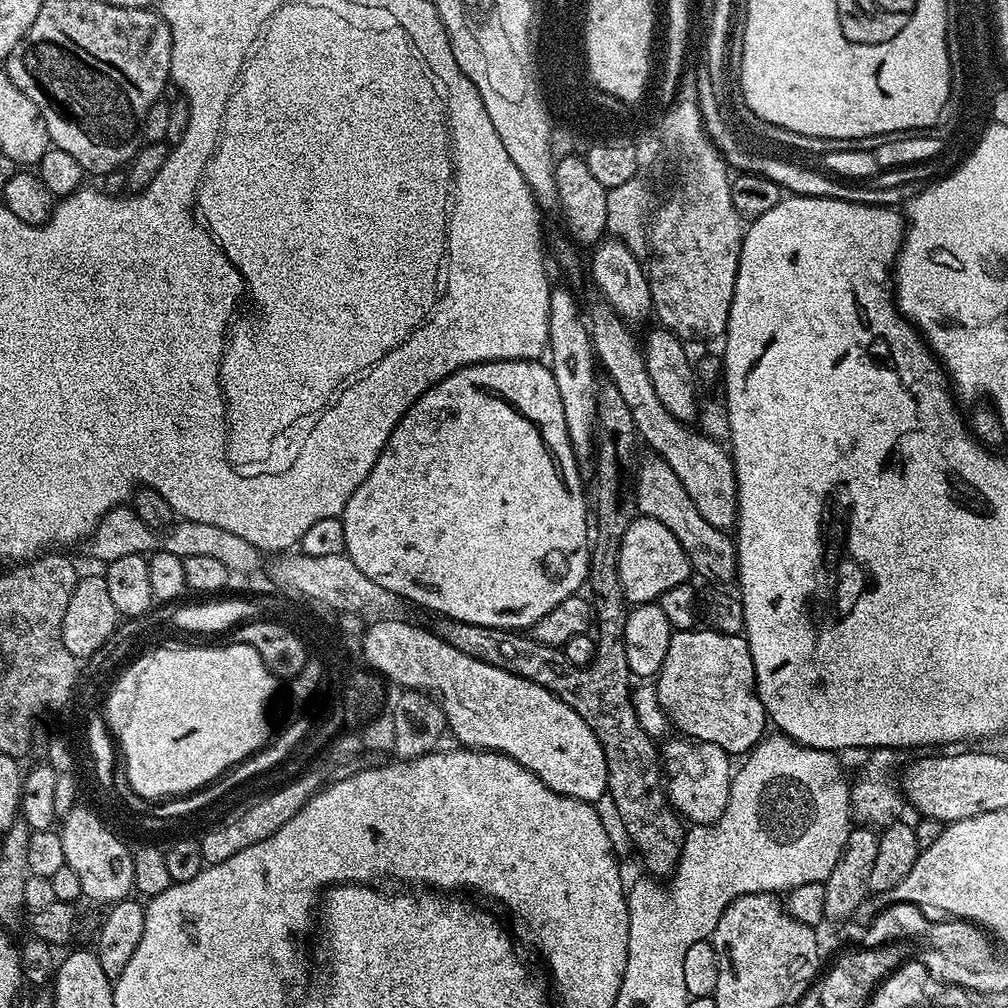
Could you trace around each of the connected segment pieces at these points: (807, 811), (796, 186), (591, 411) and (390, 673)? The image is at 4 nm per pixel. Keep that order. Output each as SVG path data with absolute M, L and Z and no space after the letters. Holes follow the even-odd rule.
M777 731L765 735L764 739L759 740L753 746L752 751L743 757L742 763L744 765L740 769L737 767L734 775L731 777L729 802L720 820L709 825L698 824L689 827L685 831L680 861L667 879L667 882L642 876L642 879L636 881L633 885L632 883L629 885L625 893L628 924L626 970L622 974L622 984L628 984L628 980L632 980L632 976L636 976L636 988L648 988L648 992L652 992L652 988L660 988L660 992L656 992L656 996L664 996L664 984L656 984L656 976L660 976L660 980L664 980L664 972L668 972L668 976L672 976L672 984L668 984L668 988L676 988L676 980L680 980L680 988L686 988L686 982L683 980L683 959L686 958L686 950L695 942L711 937L714 928L718 924L718 919L722 918L723 911L726 910L726 906L734 898L750 893L770 892L782 894L808 882L823 882L828 879L830 870L834 870L834 862L838 862L838 858L846 846L846 838L852 833L854 827L850 780L849 777L844 777L844 772L840 769L840 764L836 759L838 759L838 756L835 752L827 752L821 748L807 748L801 744L794 743L789 736Z
M736 152L736 172L749 172L755 176L770 178L770 182L778 182L781 190L788 194L797 196L825 196L831 200L842 202L854 202L855 204L873 204L879 208L895 208L907 205L915 201L920 195L922 188L919 183L899 184L898 186L886 186L877 188L868 182L845 182L840 178L833 178L823 171L815 172L812 168L803 168L800 164L791 164L791 159L779 156L769 156L766 160L752 159L745 157L741 152ZM901 204L901 205L900 205Z
M567 286L552 288L546 356L550 361L554 382L558 382L558 394L562 394L562 406L566 414L566 430L576 465L581 477L588 478L594 472L598 361L592 349L592 334L589 332L585 317L582 315L582 304L576 301L576 296L577 293Z
M404 618L373 619L364 630L362 660L369 664L367 667L373 673L379 674L385 681L393 680L400 684L396 686L401 689L435 694L444 711L447 731L456 735L457 745L500 752L514 758L514 762L533 772L542 783L550 786L550 790L563 796L589 802L605 799L608 790L606 754L602 754L602 746L598 738L594 738L594 730L582 722L573 708L566 706L566 702L559 700L550 690L538 686L538 682L530 682L518 674L498 670L498 666L478 662L478 658L470 658L454 650L454 646L437 636L435 631L428 629L427 632L416 624L407 624Z

